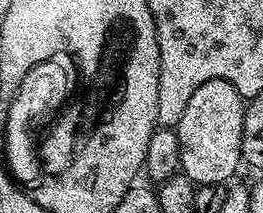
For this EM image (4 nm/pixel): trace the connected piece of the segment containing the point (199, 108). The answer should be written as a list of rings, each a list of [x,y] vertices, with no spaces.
[[[224,79],[209,80],[188,98],[184,118],[180,118],[178,141],[180,142],[181,175],[187,176],[195,186],[221,184],[235,179],[234,171],[243,163],[242,135],[247,101],[232,82]]]

